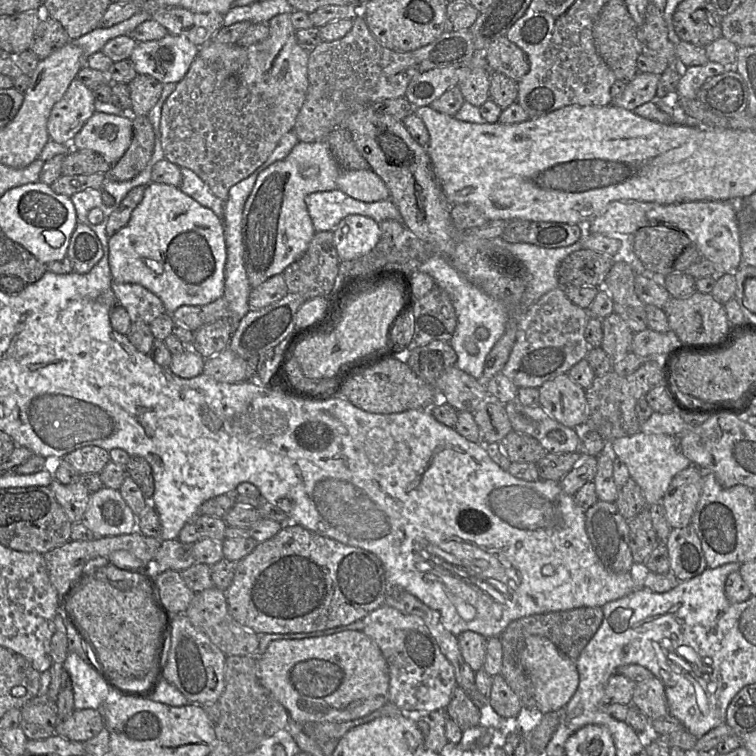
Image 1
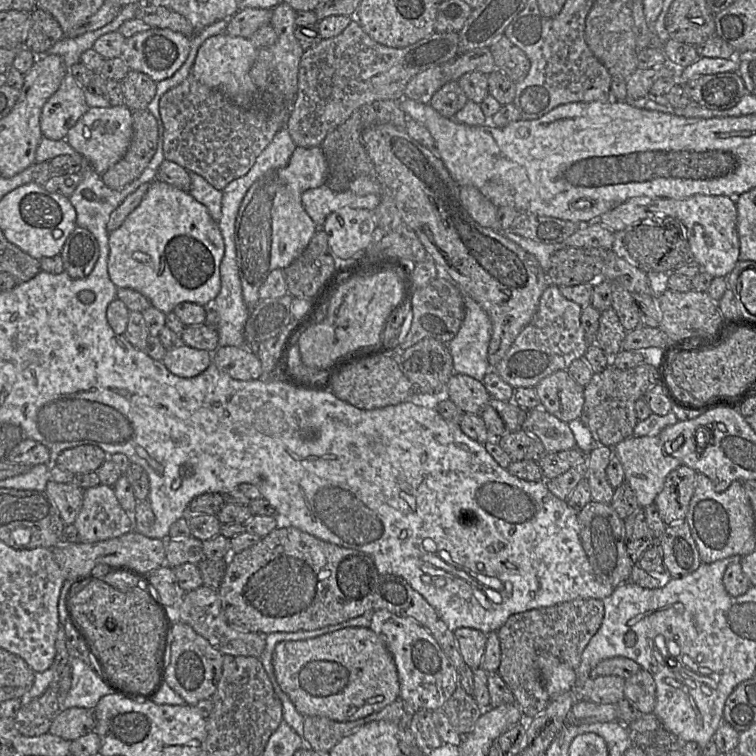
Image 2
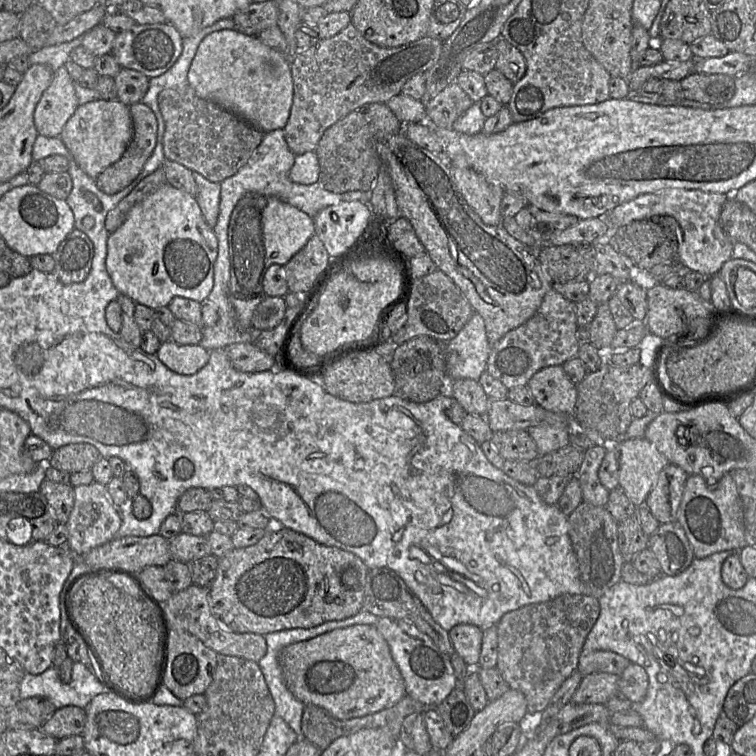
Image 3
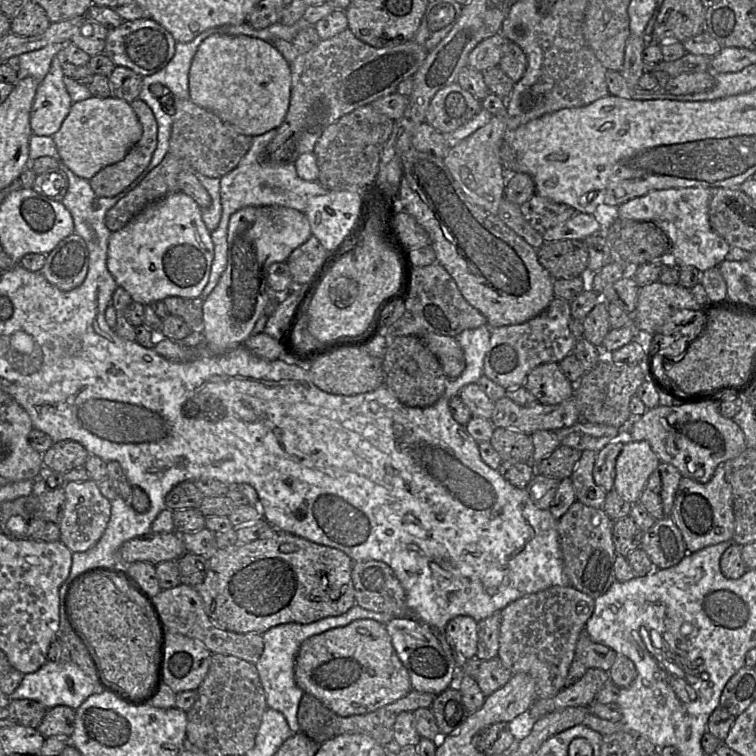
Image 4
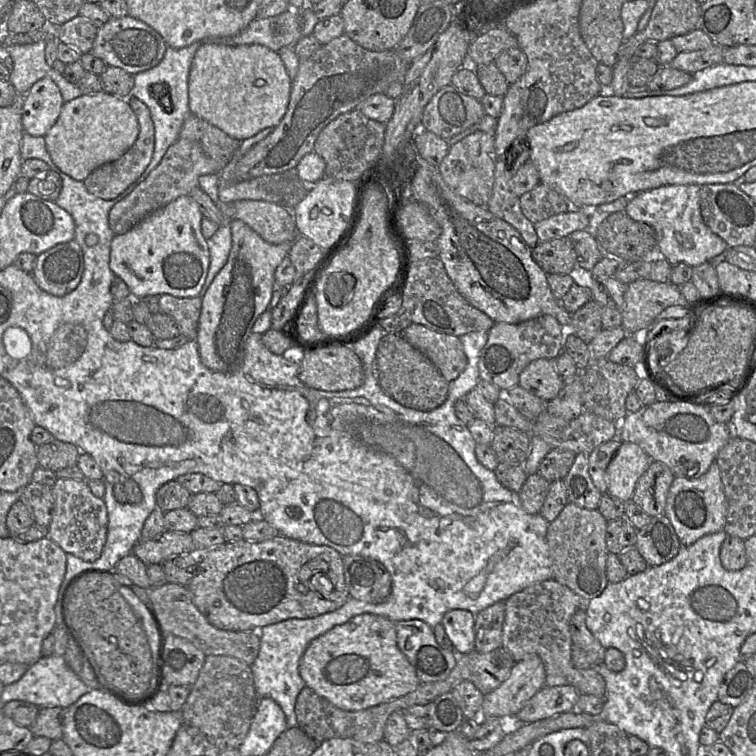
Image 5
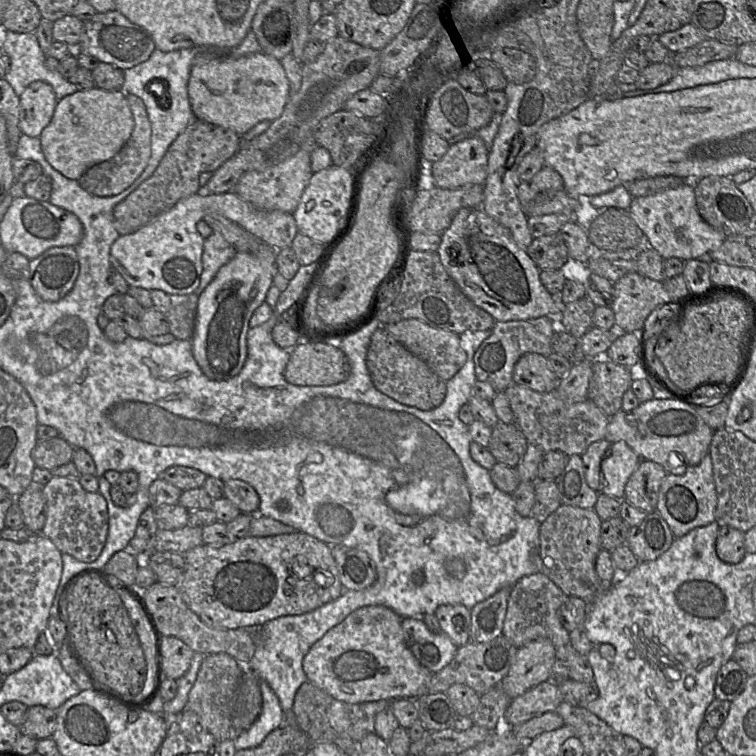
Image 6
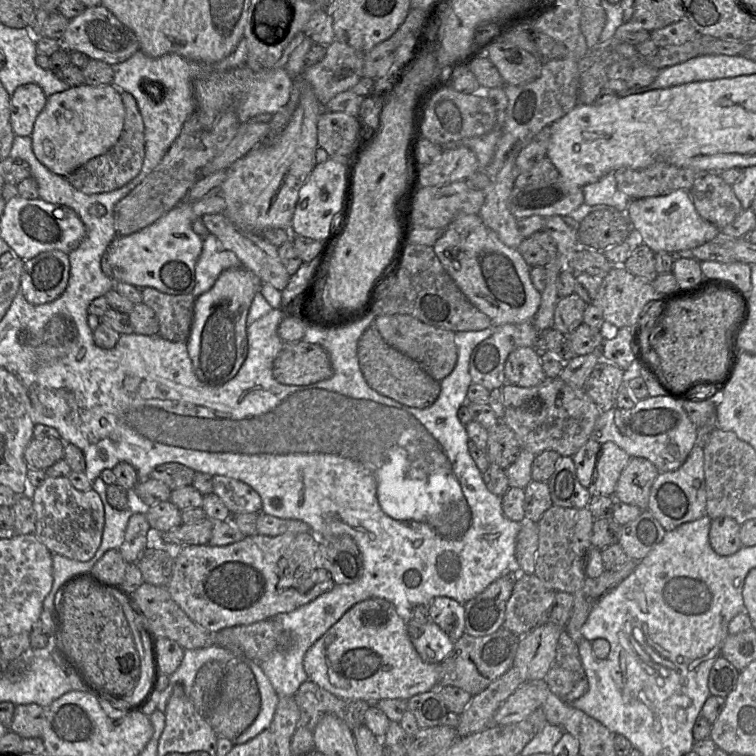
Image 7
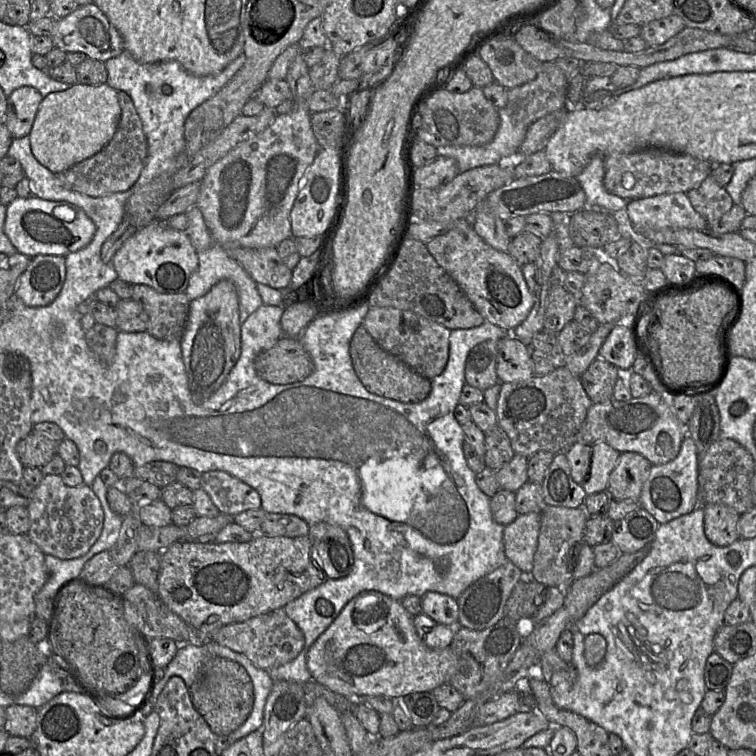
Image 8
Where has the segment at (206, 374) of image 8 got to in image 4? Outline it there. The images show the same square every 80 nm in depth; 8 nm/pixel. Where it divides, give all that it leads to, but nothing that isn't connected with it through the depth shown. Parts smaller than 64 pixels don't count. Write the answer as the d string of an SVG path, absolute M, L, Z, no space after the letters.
M247 206L236 211L228 227L228 262L218 284L203 302L205 344L215 355L225 354L244 344L253 335L258 319L265 314L273 292L268 286L269 267L275 262L286 262L290 254L312 235L306 215L283 206Z

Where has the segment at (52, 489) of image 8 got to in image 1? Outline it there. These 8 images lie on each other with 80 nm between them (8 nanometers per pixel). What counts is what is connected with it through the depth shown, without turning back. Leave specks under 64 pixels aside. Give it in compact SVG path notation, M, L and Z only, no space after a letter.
M105 486L90 494L88 506L80 522L96 537L125 535L138 531L138 518L119 490Z

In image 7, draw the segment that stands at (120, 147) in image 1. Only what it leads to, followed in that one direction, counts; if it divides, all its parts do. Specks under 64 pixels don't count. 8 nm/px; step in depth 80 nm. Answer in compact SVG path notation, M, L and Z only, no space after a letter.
M82 84L77 87L70 87L66 91L55 93L48 96L43 110L40 112L34 123L34 128L31 135L32 149L36 158L53 173L60 175L62 177L66 177L69 176L72 172L74 172L77 168L84 165L89 160L106 153L117 142L123 130L123 125L125 121L125 106L122 101L121 92L124 91L120 91L116 86L112 84L100 86Z

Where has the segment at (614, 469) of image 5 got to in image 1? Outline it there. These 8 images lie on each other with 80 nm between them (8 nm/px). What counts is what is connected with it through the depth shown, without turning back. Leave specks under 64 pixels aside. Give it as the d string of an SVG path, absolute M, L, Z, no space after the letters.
M640 430L631 436L620 437L610 442L609 450L628 467L630 477L643 492L647 508L662 503L674 476L691 465L679 448L678 438L667 434L644 433Z

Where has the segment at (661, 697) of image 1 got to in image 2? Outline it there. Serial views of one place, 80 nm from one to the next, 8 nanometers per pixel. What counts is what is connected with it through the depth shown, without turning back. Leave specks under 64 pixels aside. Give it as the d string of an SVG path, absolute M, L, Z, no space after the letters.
M641 668L635 675L625 679L624 696L631 700L641 713L652 713L656 703L656 684L650 672Z

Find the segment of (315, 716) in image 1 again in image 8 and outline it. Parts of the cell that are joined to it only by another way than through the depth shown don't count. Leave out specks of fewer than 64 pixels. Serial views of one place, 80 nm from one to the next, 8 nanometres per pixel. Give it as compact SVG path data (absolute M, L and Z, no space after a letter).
M363 591L352 598L333 623L316 639L307 653L312 679L347 698L383 695L400 698L413 692L432 691L448 683L456 672L458 658L452 648L431 649L418 636L413 616L400 601L377 591Z

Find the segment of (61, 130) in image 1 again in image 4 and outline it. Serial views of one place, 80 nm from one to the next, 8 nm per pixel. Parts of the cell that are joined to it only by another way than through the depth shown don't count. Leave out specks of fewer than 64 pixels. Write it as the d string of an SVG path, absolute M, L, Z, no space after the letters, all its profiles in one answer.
M56 55L49 72L39 83L30 112L32 133L52 136L61 127L73 104L64 84L64 73Z

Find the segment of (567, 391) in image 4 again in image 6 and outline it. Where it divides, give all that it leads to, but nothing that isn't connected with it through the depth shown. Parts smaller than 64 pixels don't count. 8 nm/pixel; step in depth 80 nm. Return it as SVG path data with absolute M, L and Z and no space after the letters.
M527 353L515 364L513 383L537 392L550 392L557 388L559 379L551 369L546 356Z

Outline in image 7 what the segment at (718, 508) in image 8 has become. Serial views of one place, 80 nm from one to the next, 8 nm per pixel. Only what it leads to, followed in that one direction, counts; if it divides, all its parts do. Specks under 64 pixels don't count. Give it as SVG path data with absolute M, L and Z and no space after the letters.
M718 517L711 520L709 542L720 556L735 554L741 547L740 525L730 517Z

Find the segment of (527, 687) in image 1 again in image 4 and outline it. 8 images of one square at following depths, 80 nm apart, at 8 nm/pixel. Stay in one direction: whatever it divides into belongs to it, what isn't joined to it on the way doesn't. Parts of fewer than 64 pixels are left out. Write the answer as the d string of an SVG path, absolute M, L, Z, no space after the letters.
M551 586L523 596L501 610L498 656L513 674L524 672L535 679L536 699L553 697L566 687L577 641L594 607L594 598L572 586Z

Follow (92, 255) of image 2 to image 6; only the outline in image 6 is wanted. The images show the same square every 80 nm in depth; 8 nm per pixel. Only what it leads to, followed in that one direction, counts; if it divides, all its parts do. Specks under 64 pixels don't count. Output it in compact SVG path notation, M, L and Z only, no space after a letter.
M52 247L30 260L28 279L45 301L58 301L72 289L79 273L75 247Z

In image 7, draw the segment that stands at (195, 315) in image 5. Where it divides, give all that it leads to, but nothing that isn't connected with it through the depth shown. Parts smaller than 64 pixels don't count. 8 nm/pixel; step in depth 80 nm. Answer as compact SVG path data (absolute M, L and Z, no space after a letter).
M144 287L141 292L142 303L149 306L158 317L160 326L158 336L172 342L186 342L193 323L194 303L196 300L193 294L170 295L152 287Z

